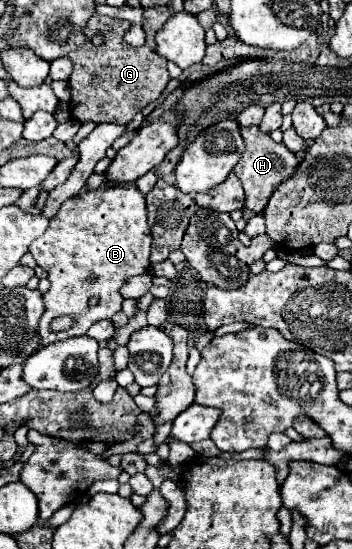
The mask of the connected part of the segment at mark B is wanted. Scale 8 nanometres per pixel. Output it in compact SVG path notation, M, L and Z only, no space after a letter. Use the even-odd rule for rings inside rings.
M104 186L66 200L56 218L50 220L48 230L30 244L30 254L38 266L48 272L52 284L44 294L46 310L38 326L40 346L84 336L94 322L112 318L120 312L124 298L118 288L128 278L150 270L150 244L152 236L146 222L146 200L136 186ZM90 274L98 276L98 280L88 282ZM90 298L98 298L98 306L92 308L88 304ZM60 316L70 316L74 326L62 332L50 330L52 320Z

